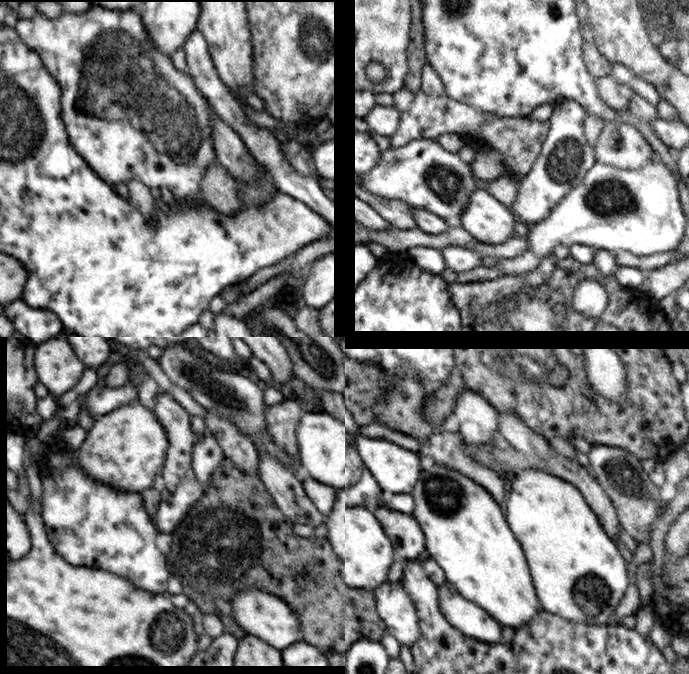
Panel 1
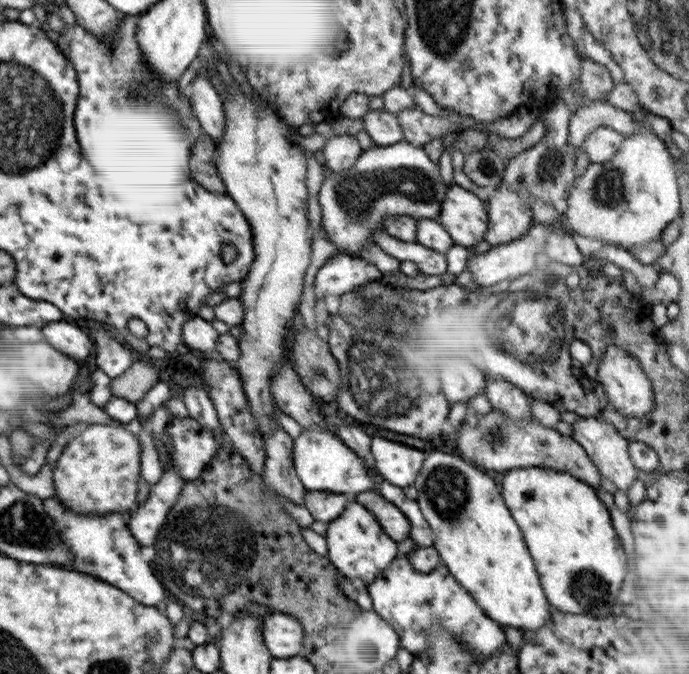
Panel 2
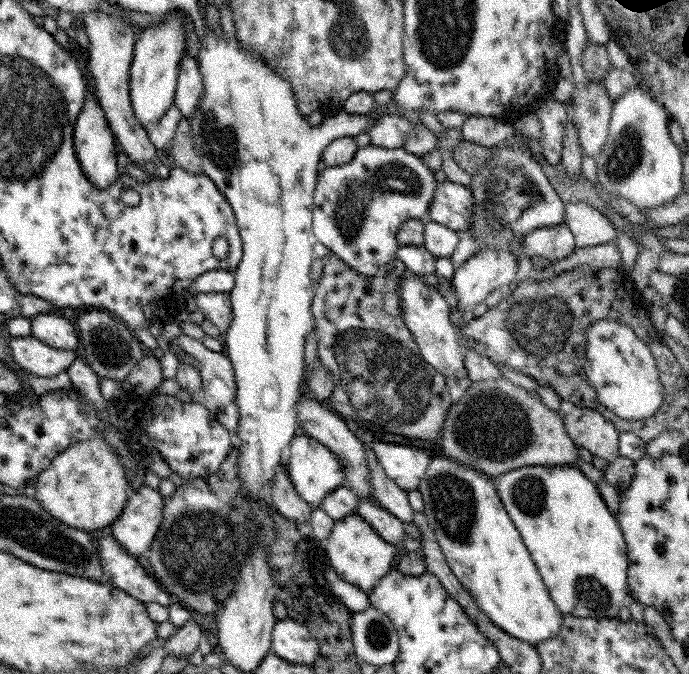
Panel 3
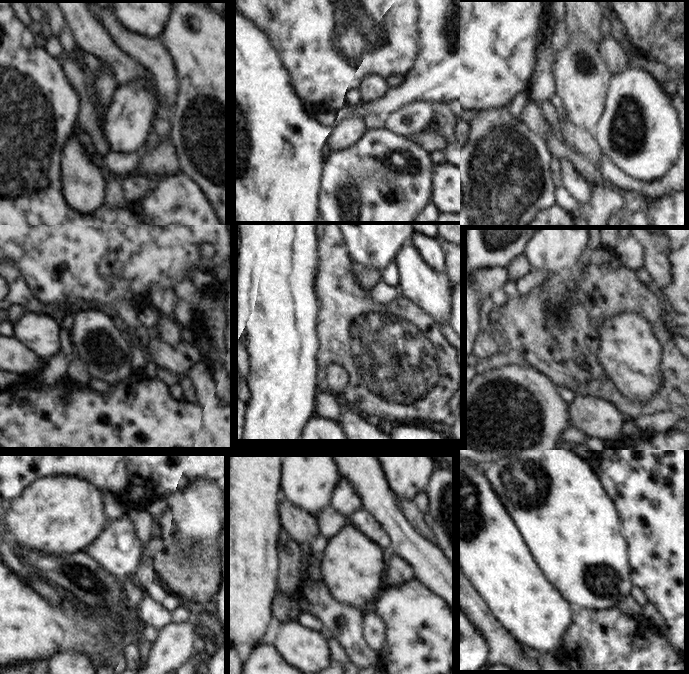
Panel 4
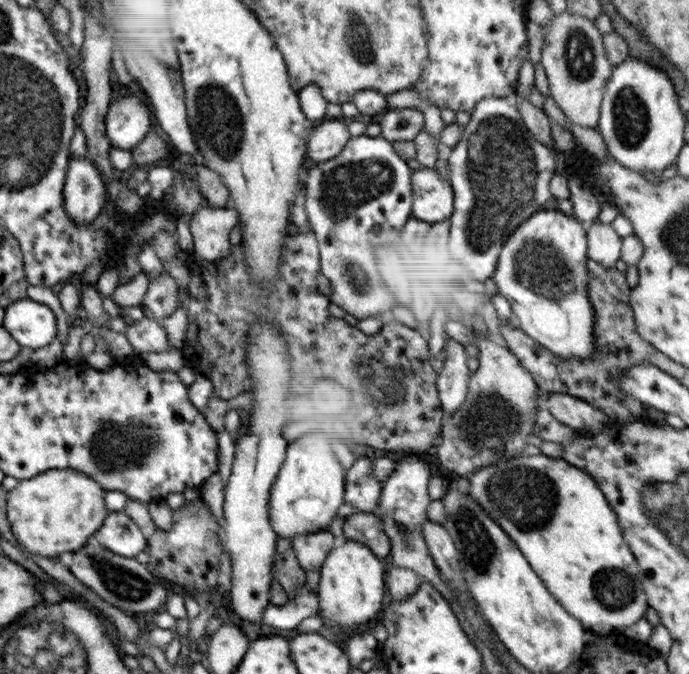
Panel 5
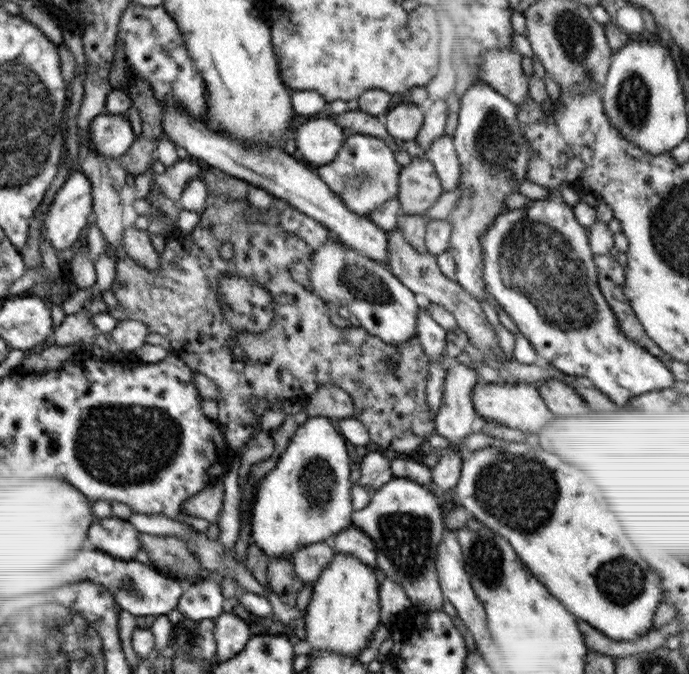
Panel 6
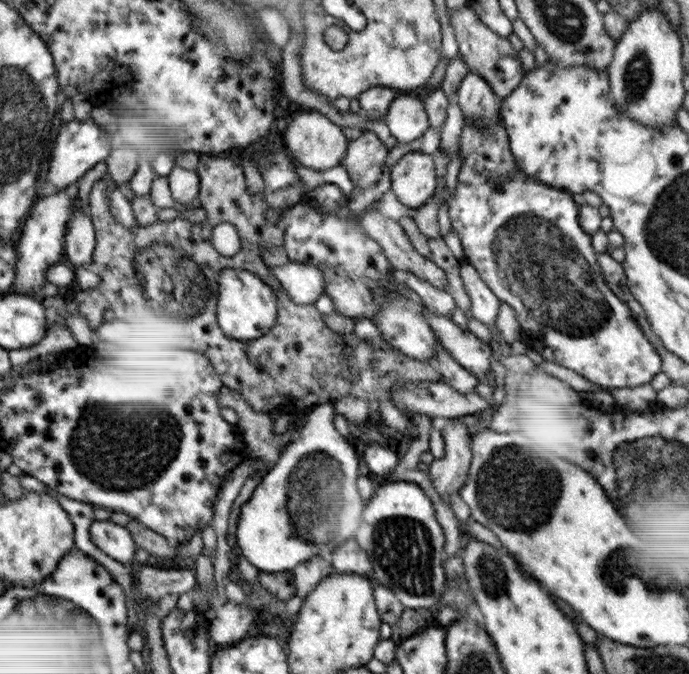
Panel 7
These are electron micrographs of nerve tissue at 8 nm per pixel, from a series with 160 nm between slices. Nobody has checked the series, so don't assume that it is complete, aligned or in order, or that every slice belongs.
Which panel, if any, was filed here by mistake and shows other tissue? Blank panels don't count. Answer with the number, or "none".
none

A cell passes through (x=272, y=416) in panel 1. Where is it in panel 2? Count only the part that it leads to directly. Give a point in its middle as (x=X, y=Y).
(x=280, y=476)

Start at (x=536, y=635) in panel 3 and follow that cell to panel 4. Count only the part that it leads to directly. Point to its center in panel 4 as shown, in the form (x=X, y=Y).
(x=492, y=555)

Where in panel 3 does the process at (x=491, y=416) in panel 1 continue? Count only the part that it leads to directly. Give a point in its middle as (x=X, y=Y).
(x=426, y=312)

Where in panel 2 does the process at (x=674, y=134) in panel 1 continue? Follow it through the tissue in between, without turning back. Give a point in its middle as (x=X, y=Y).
(x=597, y=114)

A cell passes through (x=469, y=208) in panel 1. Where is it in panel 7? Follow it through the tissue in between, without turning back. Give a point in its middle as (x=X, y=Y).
(x=414, y=180)

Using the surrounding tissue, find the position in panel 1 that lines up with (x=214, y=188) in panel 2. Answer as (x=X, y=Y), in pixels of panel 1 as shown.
(x=203, y=190)

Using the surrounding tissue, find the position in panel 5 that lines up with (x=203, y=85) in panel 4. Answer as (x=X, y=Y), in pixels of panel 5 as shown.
(x=213, y=73)

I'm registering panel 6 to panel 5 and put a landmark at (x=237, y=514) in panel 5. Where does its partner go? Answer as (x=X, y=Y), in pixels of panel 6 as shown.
(x=237, y=514)

